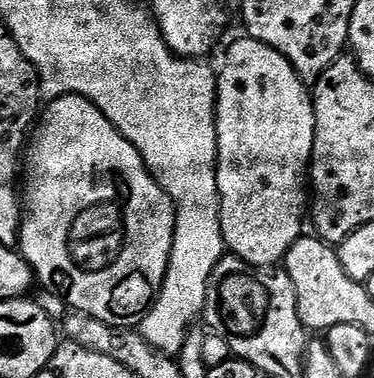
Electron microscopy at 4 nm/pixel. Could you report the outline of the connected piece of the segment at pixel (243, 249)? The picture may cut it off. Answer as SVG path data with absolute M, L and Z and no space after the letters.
M241 36L237 42L228 46L224 59L220 62L220 70L215 71L216 80L216 201L218 203L218 219L220 221L220 234L224 238L224 245L237 258L246 260L255 266L272 266L279 263L289 246L301 237L300 209L306 206L306 171L312 160L312 148L314 146L314 108L312 107L312 95L305 79L300 73L270 44L259 42L256 38Z

